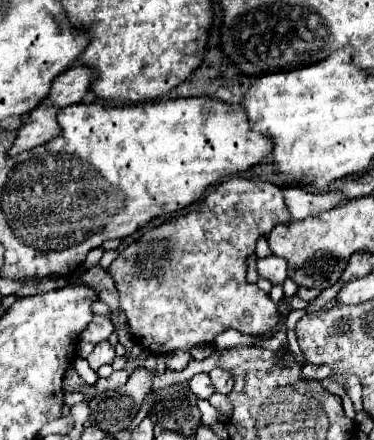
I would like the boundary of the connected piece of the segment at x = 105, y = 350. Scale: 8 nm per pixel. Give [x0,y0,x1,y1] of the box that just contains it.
[88,342,114,370]

